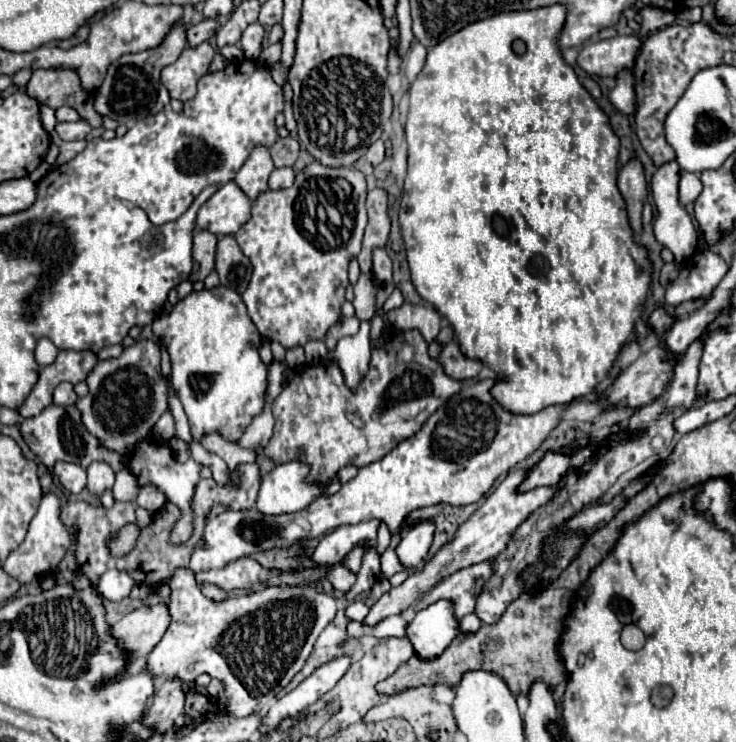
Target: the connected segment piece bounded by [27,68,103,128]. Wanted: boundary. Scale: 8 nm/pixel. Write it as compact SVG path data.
M41 68L35 70L29 84L27 84L29 96L37 98L41 104L47 104L51 108L71 106L79 112L81 120L91 124L93 128L103 126L101 114L93 106L93 94L89 94L77 70L73 68Z

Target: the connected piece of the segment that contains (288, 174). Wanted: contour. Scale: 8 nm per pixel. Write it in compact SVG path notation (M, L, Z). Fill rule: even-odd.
M275 168L269 176L269 188L271 190L281 190L281 188L291 188L295 182L295 170L293 168Z

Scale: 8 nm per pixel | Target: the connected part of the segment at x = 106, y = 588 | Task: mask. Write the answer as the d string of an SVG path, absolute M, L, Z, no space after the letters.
M107 570L101 578L99 578L99 584L97 584L97 592L105 598L105 600L111 600L111 602L119 602L123 598L129 596L131 588L135 586L133 578L125 572L119 572L119 570Z

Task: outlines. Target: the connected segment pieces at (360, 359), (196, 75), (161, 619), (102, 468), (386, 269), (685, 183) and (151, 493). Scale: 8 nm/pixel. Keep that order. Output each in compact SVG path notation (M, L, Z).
M361 322L361 328L355 336L341 338L335 350L329 352L329 356L343 372L349 388L357 388L357 384L361 382L361 376L365 376L369 368L369 356L371 356L369 322Z
M209 42L187 46L173 64L161 70L161 82L169 90L171 98L185 102L197 94L197 80L209 70L213 54L215 48Z
M169 602L141 606L113 624L113 636L117 636L121 648L133 656L133 668L141 668L149 652L159 644L171 624Z
M93 462L87 468L87 488L89 492L101 496L107 488L113 488L115 472L107 462Z
M385 248L373 250L373 276L381 278L381 284L391 282L391 258L387 256Z
M683 171L679 182L679 200L683 206L693 203L703 190L703 184L697 174Z
M141 488L135 504L137 504L139 508L149 510L149 512L157 512L157 510L165 504L165 498L163 498L161 492L157 492L155 488Z

